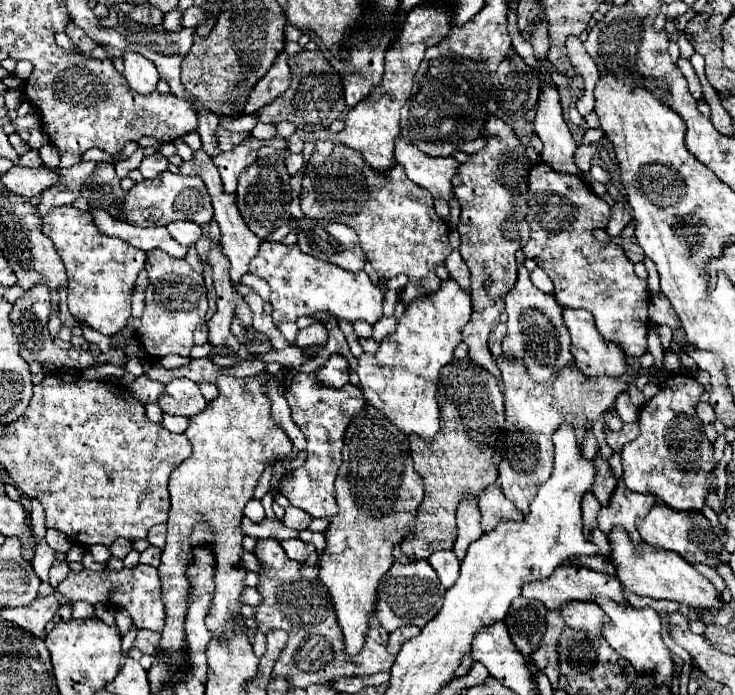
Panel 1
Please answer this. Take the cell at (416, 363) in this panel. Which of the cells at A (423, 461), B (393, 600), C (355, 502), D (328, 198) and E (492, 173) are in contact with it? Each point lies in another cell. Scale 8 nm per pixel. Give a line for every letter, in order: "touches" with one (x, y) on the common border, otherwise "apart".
A: touches (438, 407)
B: apart
C: touches (387, 418)
D: touches (423, 294)
E: touches (470, 315)

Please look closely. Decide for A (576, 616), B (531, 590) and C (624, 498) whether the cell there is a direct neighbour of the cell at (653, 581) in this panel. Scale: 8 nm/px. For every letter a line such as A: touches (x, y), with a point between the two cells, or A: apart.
A: apart
B: touches (619, 580)
C: touches (628, 535)

